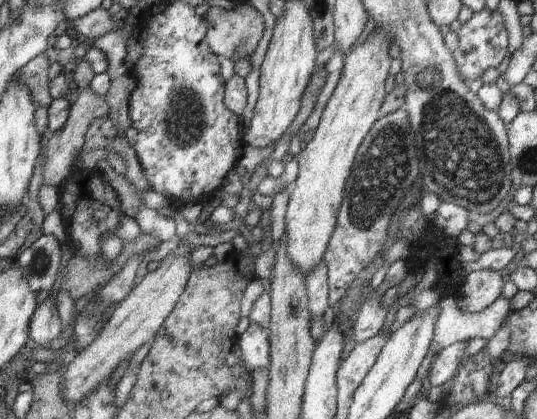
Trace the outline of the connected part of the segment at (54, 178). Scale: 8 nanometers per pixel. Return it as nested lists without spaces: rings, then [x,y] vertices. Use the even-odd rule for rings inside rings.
[[[85,58],[77,62],[73,71],[73,80],[75,80],[76,89],[74,91],[74,99],[70,105],[70,113],[66,125],[62,130],[55,131],[45,149],[43,184],[50,184],[56,187],[59,187],[60,182],[72,173],[71,164],[84,149],[84,138],[91,123],[99,117],[107,116],[110,112],[109,105],[106,103],[104,97],[91,90],[89,84],[96,74],[93,73],[91,66],[85,62]]]

